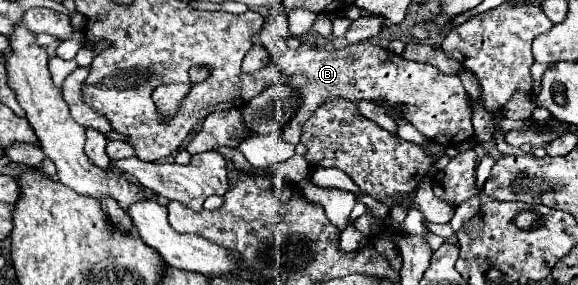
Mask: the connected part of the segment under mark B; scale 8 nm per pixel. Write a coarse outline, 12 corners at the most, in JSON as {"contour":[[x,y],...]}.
{"contour":[[370,42],[266,48],[302,102],[326,98],[386,104],[442,146],[474,136],[458,74]]}

